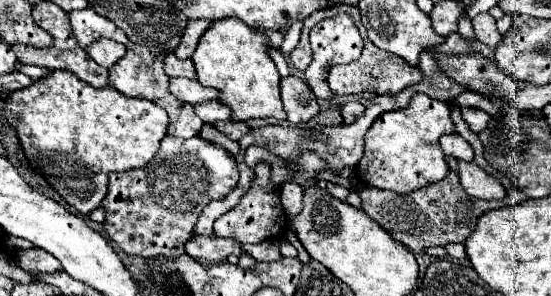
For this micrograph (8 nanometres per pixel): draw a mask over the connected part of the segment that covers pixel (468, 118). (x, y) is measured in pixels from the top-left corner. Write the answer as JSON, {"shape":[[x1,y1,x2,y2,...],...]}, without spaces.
{"shape":[[460,107,462,111,462,119,468,123,468,127,474,131,474,133,480,133,488,121,490,121,490,115,484,113,482,109,474,109,474,107]]}

